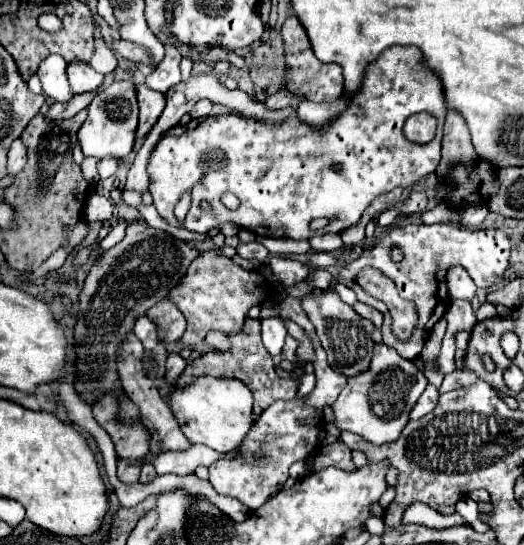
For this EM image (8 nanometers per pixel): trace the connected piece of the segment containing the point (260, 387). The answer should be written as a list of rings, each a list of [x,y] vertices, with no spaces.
[[[245,318],[245,324],[241,328],[241,332],[233,334],[233,336],[227,336],[229,342],[231,342],[231,350],[229,352],[207,352],[205,356],[199,356],[195,358],[187,368],[185,372],[179,376],[177,384],[187,384],[193,376],[201,376],[201,374],[211,374],[211,376],[227,376],[227,378],[239,378],[243,380],[253,396],[255,396],[255,416],[259,416],[267,406],[271,406],[275,400],[289,400],[297,394],[297,382],[295,380],[283,380],[275,374],[273,370],[273,358],[269,356],[269,352],[265,352],[265,346],[261,342],[261,328],[259,328],[259,320],[255,318]]]

